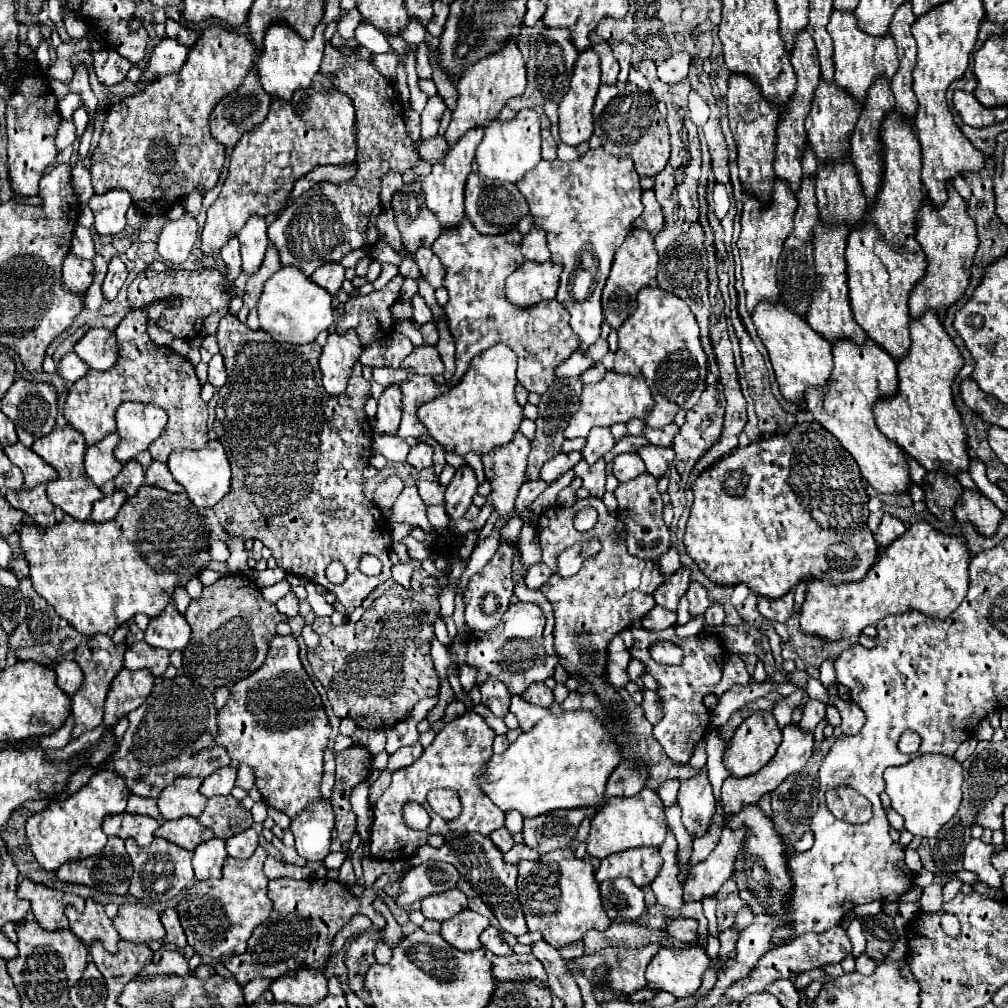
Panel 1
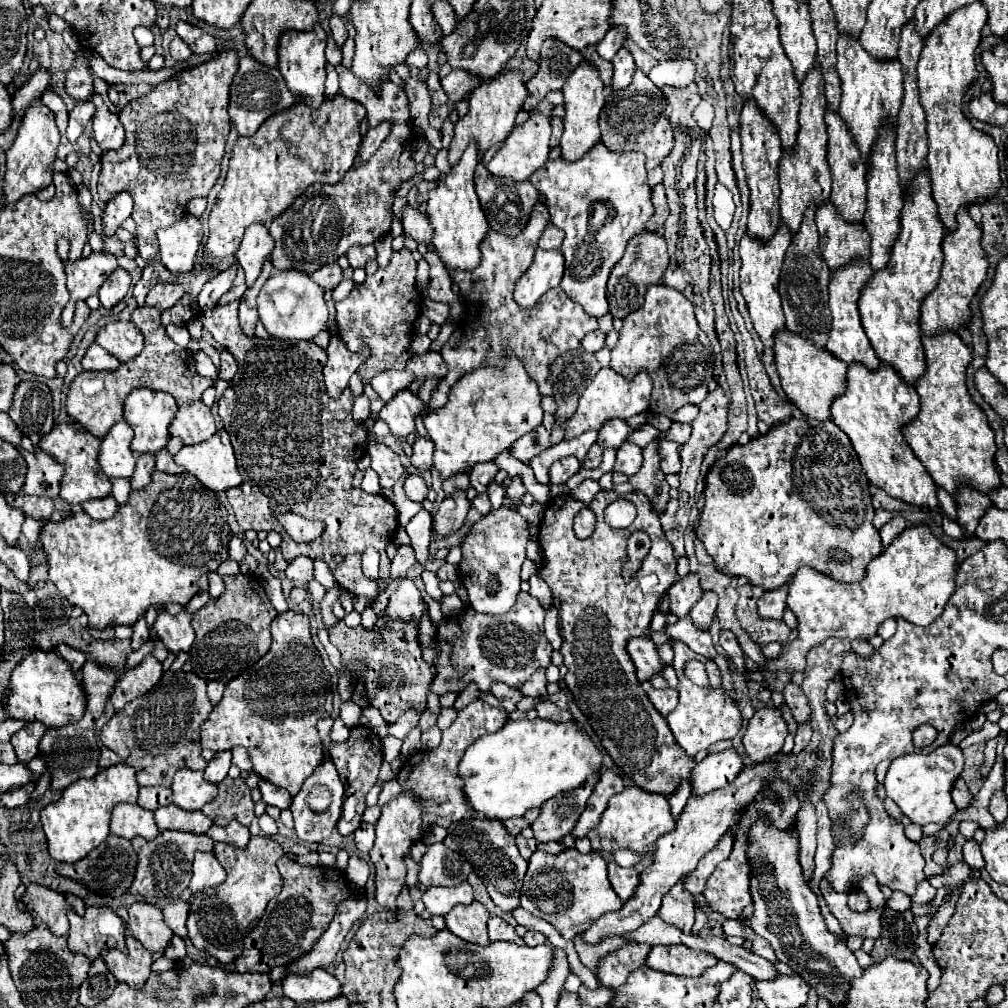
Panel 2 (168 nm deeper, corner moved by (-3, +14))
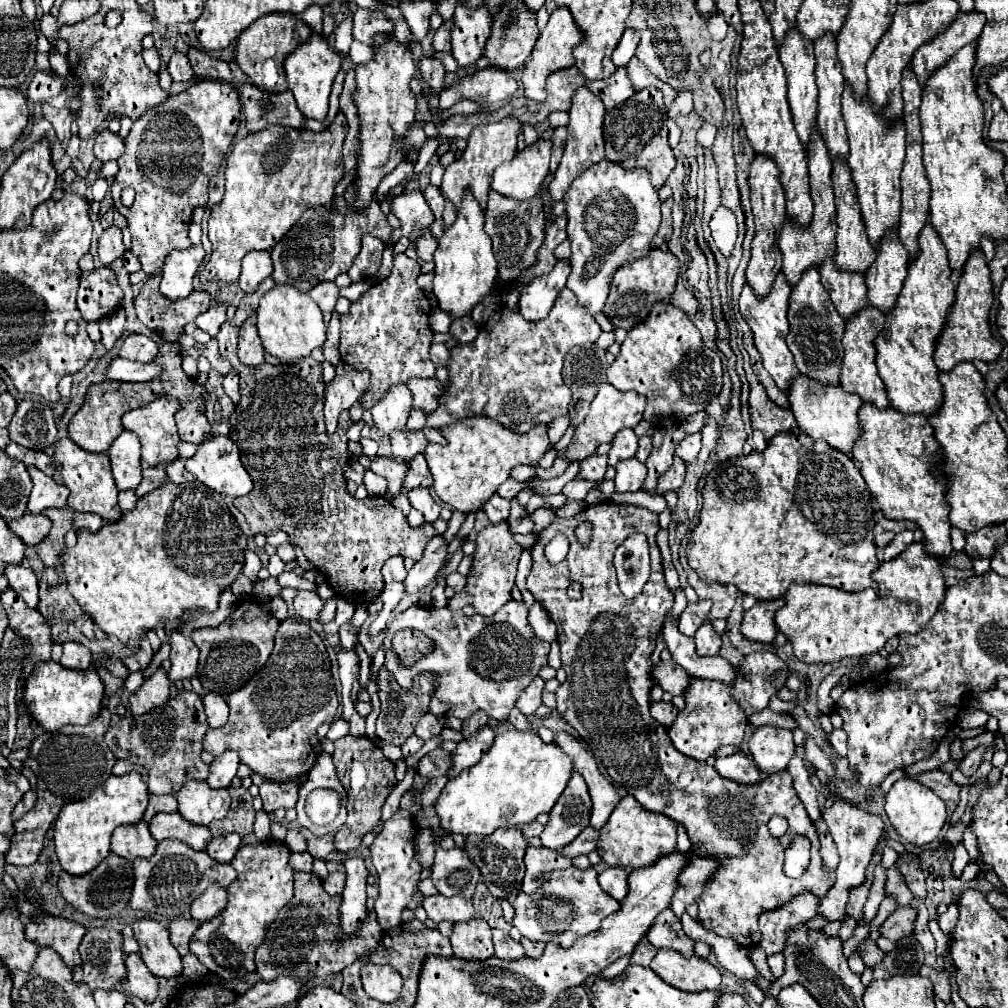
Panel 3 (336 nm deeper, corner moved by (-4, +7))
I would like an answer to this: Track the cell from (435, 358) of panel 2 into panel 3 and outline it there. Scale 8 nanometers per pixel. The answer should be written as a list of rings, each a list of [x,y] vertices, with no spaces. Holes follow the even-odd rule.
[[[413,377],[407,381],[407,387],[413,393],[413,409],[421,409],[425,415],[429,415],[435,411],[435,407],[439,407],[439,399],[443,395],[443,385],[439,379]]]

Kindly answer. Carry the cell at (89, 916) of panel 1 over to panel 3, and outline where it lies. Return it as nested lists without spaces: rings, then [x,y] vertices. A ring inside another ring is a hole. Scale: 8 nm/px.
[[[89,929],[81,941],[81,965],[73,969],[75,983],[85,983],[91,991],[117,989],[125,977],[121,945],[123,937],[119,931]]]

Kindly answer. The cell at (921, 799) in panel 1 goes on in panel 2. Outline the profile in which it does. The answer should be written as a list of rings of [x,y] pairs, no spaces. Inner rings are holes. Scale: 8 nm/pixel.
[[[946,744],[936,748],[930,754],[906,754],[892,760],[888,774],[886,774],[886,796],[892,798],[904,816],[908,816],[914,824],[946,824],[958,812],[956,804],[952,802],[952,788],[954,782],[960,778],[964,768],[962,750],[954,744]]]

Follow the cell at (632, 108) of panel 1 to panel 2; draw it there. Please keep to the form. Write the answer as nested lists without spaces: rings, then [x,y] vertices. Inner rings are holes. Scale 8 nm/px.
[[[636,70],[628,88],[624,88],[622,92],[612,92],[606,98],[606,104],[600,112],[602,142],[614,152],[628,152],[628,150],[642,152],[646,156],[648,170],[660,166],[674,146],[672,128],[664,114],[664,108],[666,108],[666,100],[662,96],[662,90],[654,86],[642,70]],[[622,100],[624,102],[628,100],[628,108],[620,108]]]

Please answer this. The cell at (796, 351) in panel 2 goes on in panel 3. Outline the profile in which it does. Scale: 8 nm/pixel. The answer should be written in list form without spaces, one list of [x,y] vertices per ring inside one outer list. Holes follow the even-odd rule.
[[[799,375],[789,389],[789,403],[791,411],[795,415],[795,421],[803,433],[807,433],[813,441],[823,439],[835,449],[843,451],[845,455],[853,453],[855,443],[861,437],[861,421],[859,421],[859,409],[863,401],[859,397],[845,393],[841,387],[829,387],[823,383],[815,383],[813,379],[807,379]]]

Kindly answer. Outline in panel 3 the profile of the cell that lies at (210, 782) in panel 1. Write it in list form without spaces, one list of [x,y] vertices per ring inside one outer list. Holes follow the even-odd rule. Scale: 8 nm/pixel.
[[[225,751],[223,755],[215,757],[211,763],[211,773],[207,783],[213,789],[221,789],[221,787],[229,787],[231,779],[235,777],[239,767],[239,755],[235,755],[235,751]]]

